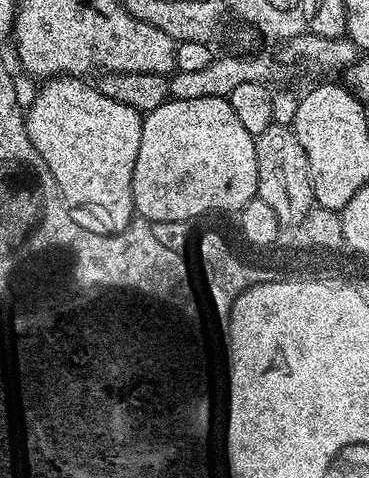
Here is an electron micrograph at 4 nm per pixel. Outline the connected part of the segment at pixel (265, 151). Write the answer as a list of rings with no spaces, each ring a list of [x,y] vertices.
[[[273,122],[266,133],[255,136],[256,160],[258,161],[258,185],[256,193],[259,199],[266,201],[270,209],[279,217],[281,224],[303,224],[308,212],[314,206],[312,198],[312,182],[310,181],[310,165],[306,161],[306,149],[292,132],[291,126]]]

